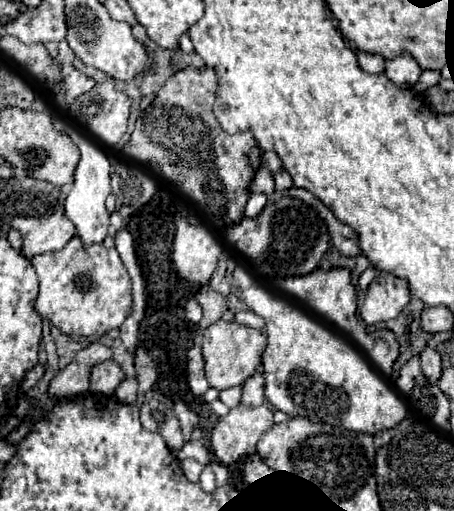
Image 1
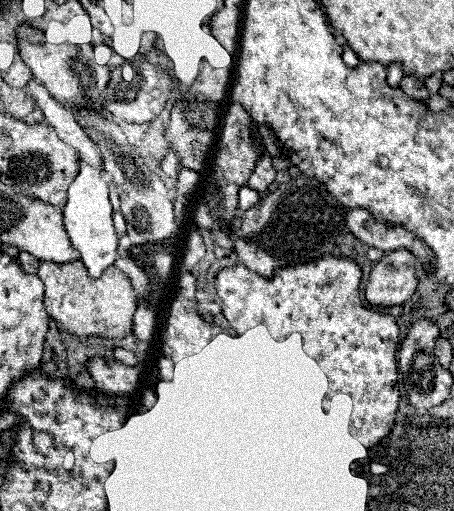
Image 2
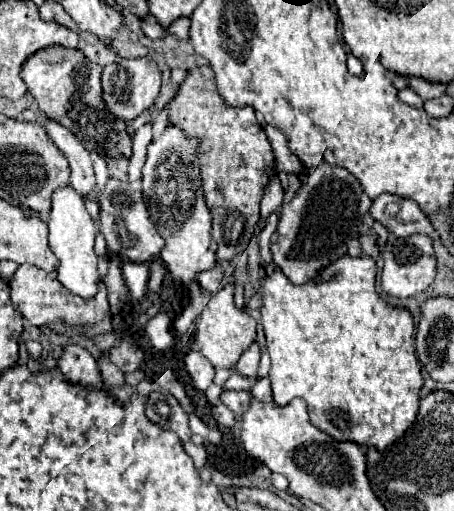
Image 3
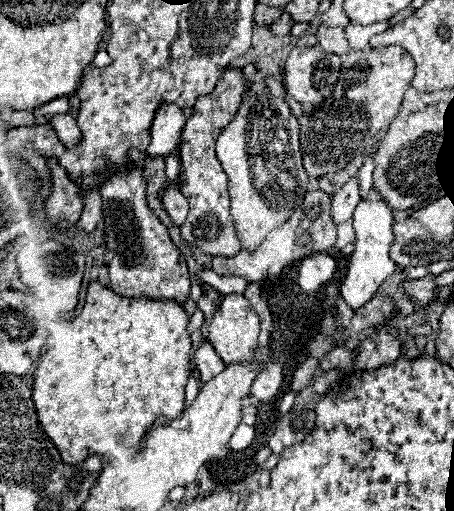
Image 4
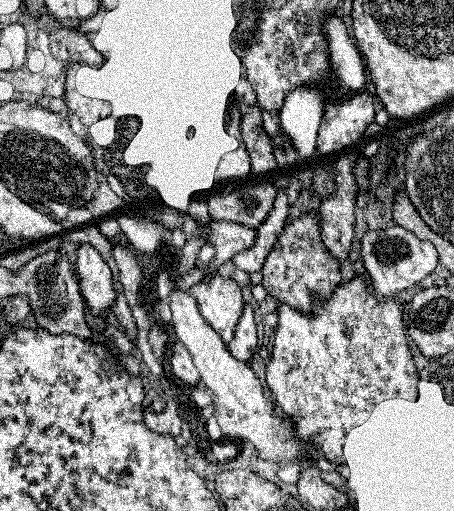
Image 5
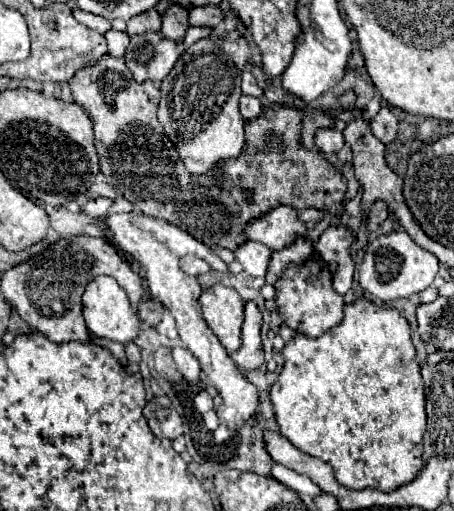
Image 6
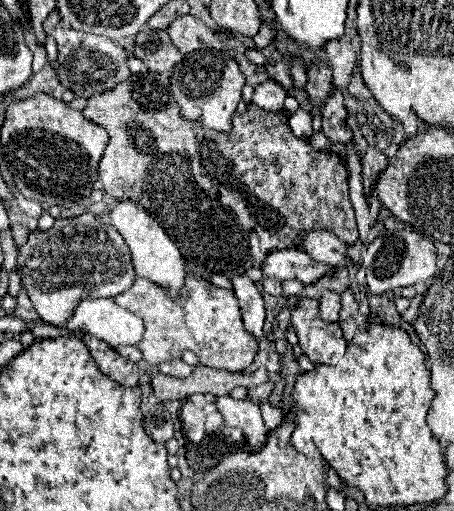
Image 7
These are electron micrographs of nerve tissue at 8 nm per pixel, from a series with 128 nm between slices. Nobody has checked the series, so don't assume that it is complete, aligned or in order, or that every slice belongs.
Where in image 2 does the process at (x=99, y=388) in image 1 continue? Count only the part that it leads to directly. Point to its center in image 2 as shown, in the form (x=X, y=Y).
(x=114, y=379)

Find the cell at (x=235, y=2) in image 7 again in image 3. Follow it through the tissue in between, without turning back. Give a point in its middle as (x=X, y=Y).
(x=149, y=26)

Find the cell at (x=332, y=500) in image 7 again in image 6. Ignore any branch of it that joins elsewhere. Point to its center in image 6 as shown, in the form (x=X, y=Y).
(x=305, y=486)

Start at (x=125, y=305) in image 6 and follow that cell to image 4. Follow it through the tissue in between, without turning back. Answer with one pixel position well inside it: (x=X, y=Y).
(x=368, y=267)

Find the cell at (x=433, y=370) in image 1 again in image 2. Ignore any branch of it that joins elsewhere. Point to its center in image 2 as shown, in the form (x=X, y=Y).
(x=443, y=351)

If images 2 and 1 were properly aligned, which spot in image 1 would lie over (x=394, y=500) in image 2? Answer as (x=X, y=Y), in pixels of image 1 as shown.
(x=413, y=489)

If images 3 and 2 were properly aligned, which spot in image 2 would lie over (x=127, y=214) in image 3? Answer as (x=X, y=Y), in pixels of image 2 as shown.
(x=153, y=209)

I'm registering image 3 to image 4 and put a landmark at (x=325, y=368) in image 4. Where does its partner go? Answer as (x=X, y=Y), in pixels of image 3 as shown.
(x=124, y=372)

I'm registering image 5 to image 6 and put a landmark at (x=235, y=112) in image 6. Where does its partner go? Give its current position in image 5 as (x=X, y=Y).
(x=241, y=130)

